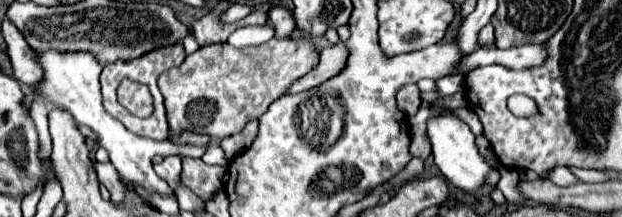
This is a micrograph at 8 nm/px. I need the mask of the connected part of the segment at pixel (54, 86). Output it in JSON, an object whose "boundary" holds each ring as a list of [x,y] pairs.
{"boundary":[[[55,50],[43,52],[43,54],[37,52],[37,60],[45,70],[45,78],[35,90],[35,102],[31,106],[31,116],[33,116],[37,132],[39,132],[43,156],[51,156],[51,138],[47,132],[47,114],[55,106],[61,106],[61,108],[69,110],[75,116],[75,120],[81,120],[83,126],[91,128],[91,132],[97,138],[97,144],[109,152],[111,164],[117,168],[121,178],[129,180],[131,184],[141,184],[141,186],[155,190],[163,196],[173,194],[173,190],[167,182],[155,174],[155,170],[151,166],[151,158],[157,154],[177,154],[177,152],[185,154],[187,146],[177,148],[169,140],[157,142],[151,138],[141,138],[137,134],[131,134],[119,120],[115,120],[101,104],[101,88],[99,88],[101,64],[89,52],[75,52],[75,54],[61,54]]]}

